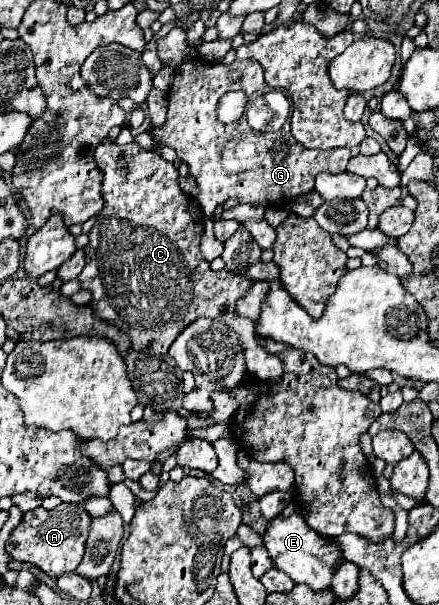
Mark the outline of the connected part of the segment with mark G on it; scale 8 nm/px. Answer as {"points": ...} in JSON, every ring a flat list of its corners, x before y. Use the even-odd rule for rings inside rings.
{"points":[[196,58,196,60,184,62,184,66,180,66,180,68,174,72,174,82,172,82,172,88,170,88,170,92,168,92,168,116,166,116,166,124,164,124,162,128,154,128,154,136,156,136,162,144,166,144,166,146,174,148,174,150,176,150,176,154,178,154,178,158,190,166,190,176,194,176,194,178,196,178,196,182,198,182,198,186,200,186,198,202,200,202,200,206,202,206,202,210,204,210,204,214,206,214,206,216,212,216,212,214,214,214,214,210,216,210,220,204,224,204,228,198,236,198,240,204,254,204,254,206,286,206,286,204,294,202,298,196,304,196,304,194,308,194,308,192,312,192,312,190,314,190,314,178,316,178,316,174,320,174,320,172,340,174,340,172,344,172,344,170,346,170,348,160,350,160,350,150,348,150,348,148,308,150,308,148,300,146,296,140,292,140,292,134,290,134,290,122,286,122,286,124,284,124,278,132,272,132,272,134,254,132,254,130,246,124,244,116,242,116,242,120,236,120,234,124,222,124,222,122,218,122,218,120,216,120,214,110,216,110,218,100,220,100,222,94,226,94,226,86,240,86,242,90,246,90,246,92,248,92,248,98,250,98,250,100,254,100,256,96,262,96,262,94,266,94,268,90,272,90,271,88,268,88,268,84,264,82,264,78,262,78,262,66,260,66,258,62,252,62,252,60,234,60,234,62,228,64,228,66,224,66,224,64,204,62,204,60],[230,72,240,72,240,80,230,82]]}

